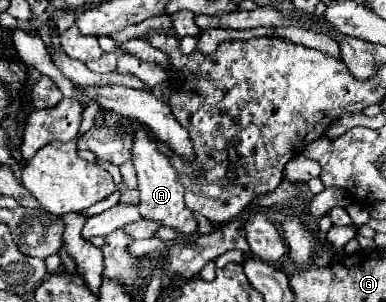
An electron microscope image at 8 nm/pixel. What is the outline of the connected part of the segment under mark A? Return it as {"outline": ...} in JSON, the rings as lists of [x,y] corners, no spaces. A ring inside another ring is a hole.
{"outline":[[[138,128],[134,134],[132,144],[132,162],[138,174],[138,190],[140,190],[140,214],[148,220],[158,220],[164,226],[176,228],[180,234],[194,234],[196,232],[196,220],[192,212],[184,204],[184,186],[178,182],[178,172],[174,166],[170,166],[170,160],[166,154],[158,150],[156,140],[150,136],[146,128]]]}

